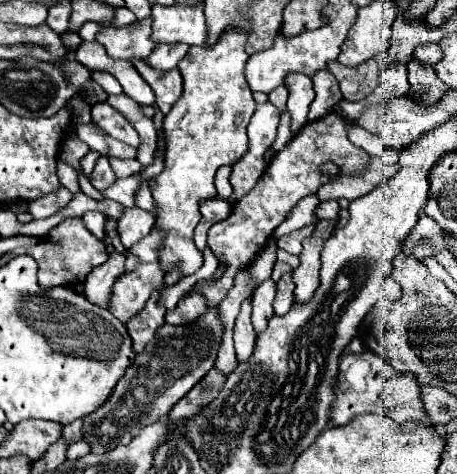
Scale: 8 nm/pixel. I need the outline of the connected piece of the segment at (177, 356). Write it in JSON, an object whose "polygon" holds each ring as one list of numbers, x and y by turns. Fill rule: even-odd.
{"polygon":[[218,306,208,308,204,316,190,324,162,324,154,334,154,340,148,342,144,352,136,356,136,362,116,384,108,402,84,418,82,438,90,440,90,452,106,454,116,446,130,444,144,426,164,418,172,406,184,398,184,394,188,394,188,390,192,390,208,370,212,370,222,336,224,324,220,320]]}

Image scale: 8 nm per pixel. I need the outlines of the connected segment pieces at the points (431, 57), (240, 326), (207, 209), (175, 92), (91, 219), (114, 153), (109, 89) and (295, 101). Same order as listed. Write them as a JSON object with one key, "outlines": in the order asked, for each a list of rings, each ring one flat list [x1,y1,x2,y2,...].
{"outlines":[[[434,42,434,44,428,44,428,46,418,46,416,52,414,52,416,58,422,58,422,62,430,62,430,66,434,66,438,60,440,60,440,46]],[[246,300,242,304,242,310,236,318,236,326,234,326,234,346,236,346,236,354,238,354,238,360,248,360,248,356,252,354,254,350,254,344,256,344,256,332,254,332,254,326,252,326,252,320,250,320,250,306,252,302]],[[222,198,202,202,202,206,200,206,202,220,200,220,200,224,196,226,196,232,194,232,194,242,200,250,206,248,206,234,208,234,210,226,214,226,216,222,228,218,230,210,232,210,232,204,228,200,222,200]],[[132,60,132,64,136,66,136,70,140,72,140,76,150,84,150,88,154,90,156,96,156,104,160,108,160,112,168,114,168,110,172,108,172,104,180,98,182,94,182,76,178,70,170,70,170,72,158,72,150,66,144,64,144,60]],[[86,212,82,216,84,220,84,226,88,226,88,230,92,230,92,234,96,234,96,238,104,240,106,234,104,234,104,222,106,222,106,216,102,212]],[[106,136,106,144,108,144,108,158,134,158,136,156,136,148,118,142,110,136]],[[94,71,91,73,94,81,98,82,109,95,119,95,123,93,123,89,119,82,108,72]],[[290,74,290,78,286,78,284,82,290,90,290,96,288,96,288,112,290,112,290,130,292,134,298,134,300,128,308,122,308,108,314,100,314,84,308,76,302,76,302,74]]]}

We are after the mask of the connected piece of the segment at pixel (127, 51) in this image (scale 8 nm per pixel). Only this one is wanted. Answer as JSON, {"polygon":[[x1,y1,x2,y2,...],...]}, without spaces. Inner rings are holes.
{"polygon":[[136,20,124,28,106,28,96,34,96,40,106,48,110,58,148,58,154,50,154,42,150,40,152,20]]}

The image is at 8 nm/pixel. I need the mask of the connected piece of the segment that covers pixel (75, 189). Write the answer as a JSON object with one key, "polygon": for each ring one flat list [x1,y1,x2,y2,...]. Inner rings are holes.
{"polygon":[[58,162,58,178,60,178,60,184,64,188,68,188,72,194,78,194,80,192,80,186,78,186,78,174,72,166,68,166,66,162]]}

